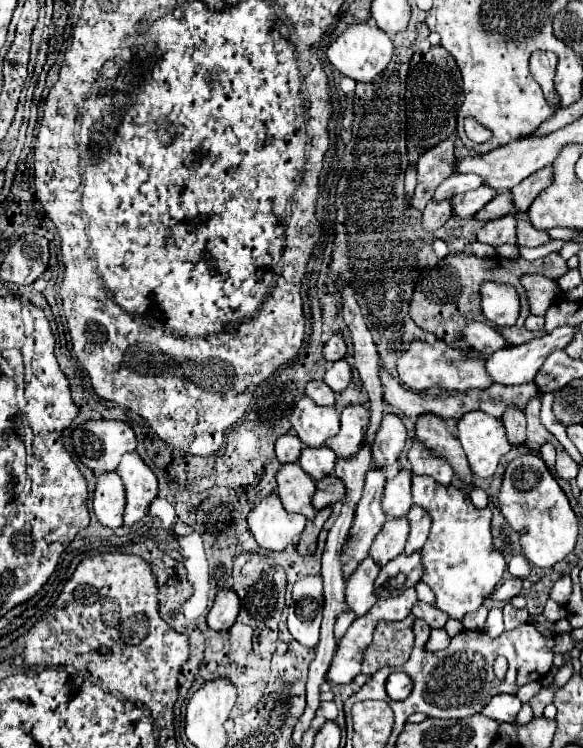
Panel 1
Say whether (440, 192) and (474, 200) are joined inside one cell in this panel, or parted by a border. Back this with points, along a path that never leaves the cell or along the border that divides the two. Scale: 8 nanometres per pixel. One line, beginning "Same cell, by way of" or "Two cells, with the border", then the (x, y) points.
Two cells, with the border (451, 199), (455, 195), (460, 195), (463, 193), (468, 193), (469, 191), (474, 191), (483, 184)

